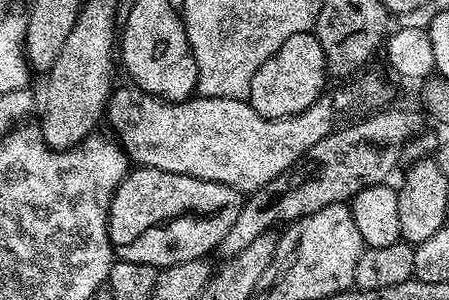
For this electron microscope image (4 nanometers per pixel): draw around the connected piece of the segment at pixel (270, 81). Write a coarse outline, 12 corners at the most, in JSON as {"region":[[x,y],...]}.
{"region":[[300,32],[255,74],[248,107],[264,120],[322,99],[325,55]]}

